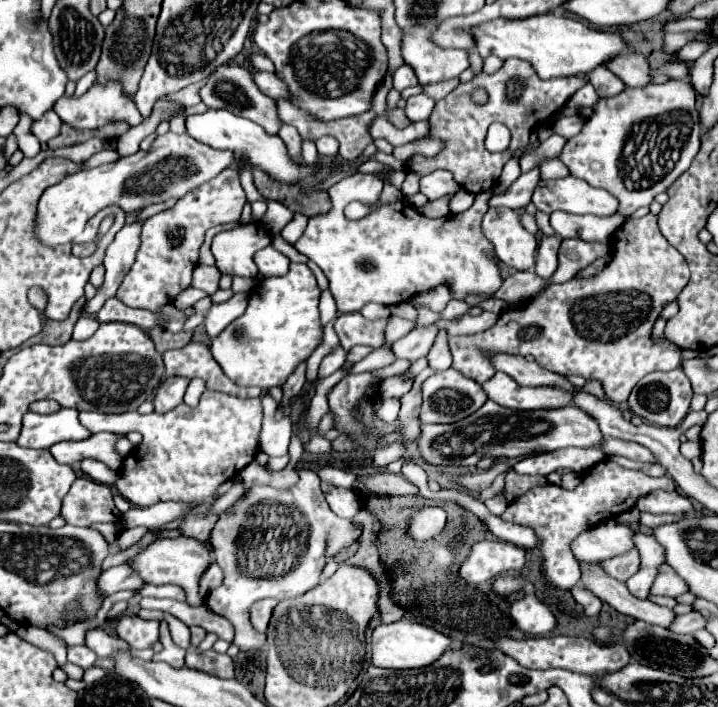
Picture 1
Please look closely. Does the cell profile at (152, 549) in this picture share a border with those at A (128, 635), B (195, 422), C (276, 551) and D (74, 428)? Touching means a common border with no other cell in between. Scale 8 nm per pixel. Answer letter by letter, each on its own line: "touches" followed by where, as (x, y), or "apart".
A: apart
B: touches (194, 539)
C: touches (213, 552)
D: apart

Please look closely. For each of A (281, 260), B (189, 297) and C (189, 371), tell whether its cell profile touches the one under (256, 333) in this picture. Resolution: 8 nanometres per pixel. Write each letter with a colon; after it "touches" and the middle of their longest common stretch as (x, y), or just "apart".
A: touches (277, 276)
B: apart
C: touches (226, 375)

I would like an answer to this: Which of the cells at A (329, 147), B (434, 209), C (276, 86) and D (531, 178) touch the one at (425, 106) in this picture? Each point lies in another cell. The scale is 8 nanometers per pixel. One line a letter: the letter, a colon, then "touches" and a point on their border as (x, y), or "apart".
A: apart
B: apart
C: apart
D: apart

